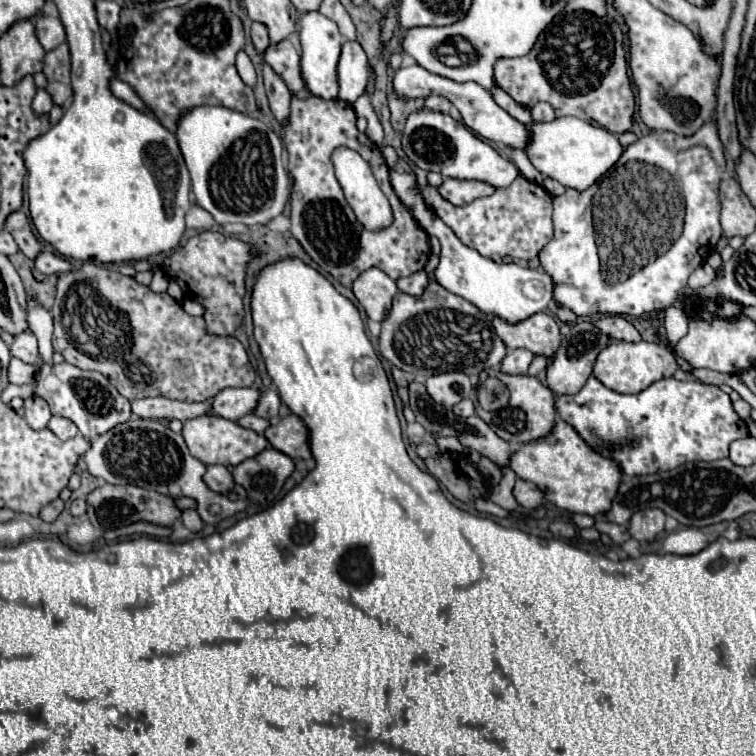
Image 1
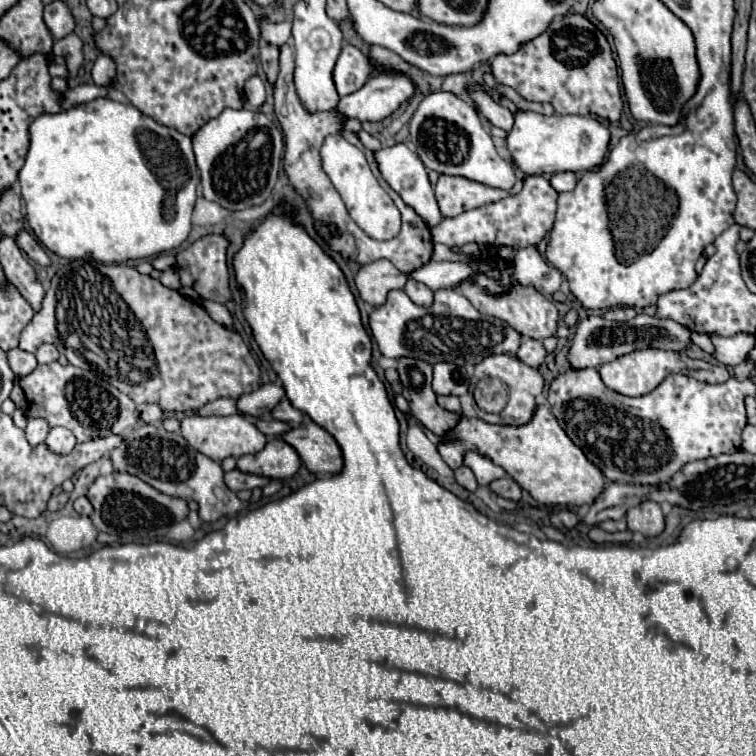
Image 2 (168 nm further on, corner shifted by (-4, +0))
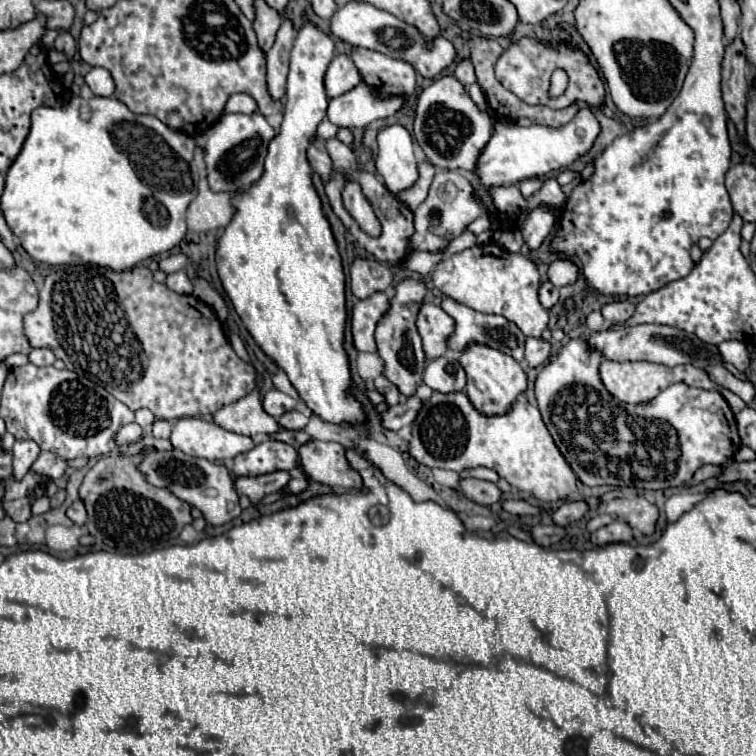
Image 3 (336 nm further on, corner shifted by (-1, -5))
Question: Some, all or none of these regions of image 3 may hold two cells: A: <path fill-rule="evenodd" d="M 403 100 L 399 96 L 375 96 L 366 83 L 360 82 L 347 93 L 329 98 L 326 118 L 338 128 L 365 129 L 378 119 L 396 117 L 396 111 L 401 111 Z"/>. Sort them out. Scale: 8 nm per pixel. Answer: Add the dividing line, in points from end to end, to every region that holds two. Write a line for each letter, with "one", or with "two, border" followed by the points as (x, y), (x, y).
A: one

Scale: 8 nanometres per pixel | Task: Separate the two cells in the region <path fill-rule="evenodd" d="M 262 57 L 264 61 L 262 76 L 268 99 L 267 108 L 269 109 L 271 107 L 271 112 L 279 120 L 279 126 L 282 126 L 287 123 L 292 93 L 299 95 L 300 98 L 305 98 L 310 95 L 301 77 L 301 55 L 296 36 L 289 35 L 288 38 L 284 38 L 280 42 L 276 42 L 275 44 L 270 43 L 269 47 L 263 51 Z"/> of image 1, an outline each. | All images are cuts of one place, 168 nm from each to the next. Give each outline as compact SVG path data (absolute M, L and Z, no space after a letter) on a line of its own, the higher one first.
M289 35L280 42L270 43L263 51L262 57L264 63L273 68L292 93L299 95L300 98L310 95L301 77L301 55L296 36Z
M264 63L262 71L265 90L267 91L267 108L271 107L271 112L279 120L279 126L282 126L287 123L292 92L282 78L273 71L273 68L269 67L269 64Z

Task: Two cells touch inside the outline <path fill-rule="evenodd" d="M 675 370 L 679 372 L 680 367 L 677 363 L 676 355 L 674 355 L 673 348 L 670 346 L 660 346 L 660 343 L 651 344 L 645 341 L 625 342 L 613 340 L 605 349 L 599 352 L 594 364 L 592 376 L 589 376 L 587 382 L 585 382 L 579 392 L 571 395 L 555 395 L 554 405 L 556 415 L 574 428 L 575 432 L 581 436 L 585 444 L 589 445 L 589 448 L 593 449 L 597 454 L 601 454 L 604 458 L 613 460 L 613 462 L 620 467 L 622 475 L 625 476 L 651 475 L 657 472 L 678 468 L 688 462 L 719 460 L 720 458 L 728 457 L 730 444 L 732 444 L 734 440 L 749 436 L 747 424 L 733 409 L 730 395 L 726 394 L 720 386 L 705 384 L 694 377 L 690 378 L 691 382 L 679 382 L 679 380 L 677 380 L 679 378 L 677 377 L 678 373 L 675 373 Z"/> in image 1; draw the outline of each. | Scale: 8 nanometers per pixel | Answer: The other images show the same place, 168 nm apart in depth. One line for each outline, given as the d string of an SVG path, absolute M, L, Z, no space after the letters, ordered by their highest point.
M613 340L596 358L592 375L604 384L606 388L623 394L637 394L651 386L657 380L677 376L680 367L670 346L660 346L660 343L625 342Z
M595 376L576 394L555 395L556 415L574 428L585 444L604 458L613 460L625 476L644 476L664 472L688 462L719 460L728 457L734 440L749 436L747 424L733 409L732 400L720 386L705 384L691 377L691 382L679 382L679 377L666 377L653 382L637 394L614 392Z

